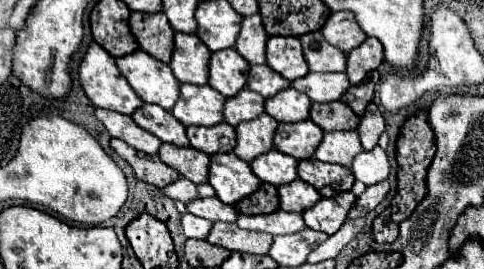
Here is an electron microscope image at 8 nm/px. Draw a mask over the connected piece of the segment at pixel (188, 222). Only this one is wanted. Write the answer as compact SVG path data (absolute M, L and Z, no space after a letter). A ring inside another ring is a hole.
M189 212L183 214L183 230L187 238L197 238L197 240L205 240L209 236L213 222L211 220L203 220L197 216L191 216Z

